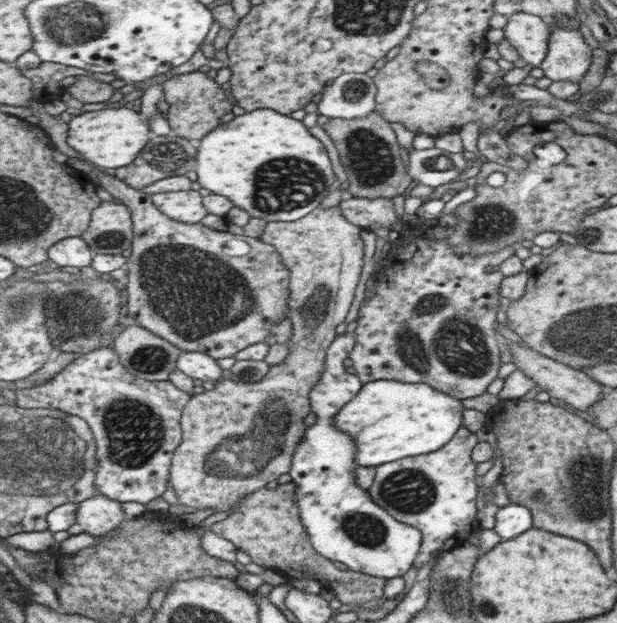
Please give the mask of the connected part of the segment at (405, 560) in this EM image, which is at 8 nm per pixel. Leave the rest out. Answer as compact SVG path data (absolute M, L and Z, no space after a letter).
M345 331L333 339L326 351L325 375L321 383L313 387L313 417L304 439L294 451L289 477L297 487L296 505L312 547L325 559L339 561L351 571L391 579L403 575L411 567L419 547L420 530L393 519L355 483L356 443L352 436L333 426L333 416L365 385L353 369L346 366L354 345L355 333Z

